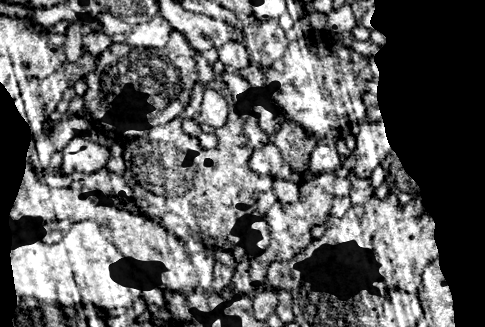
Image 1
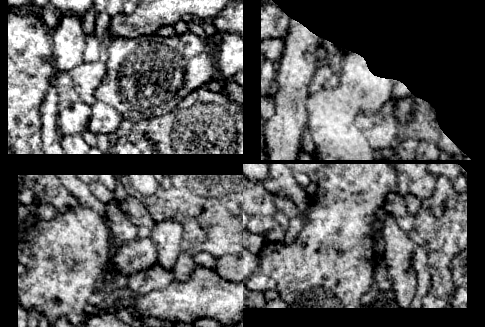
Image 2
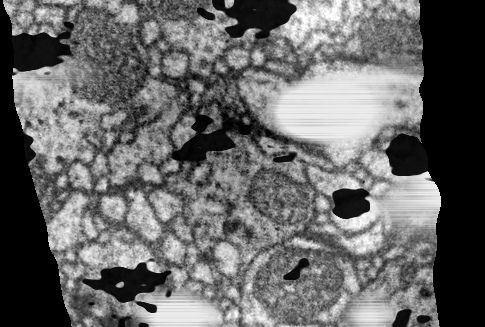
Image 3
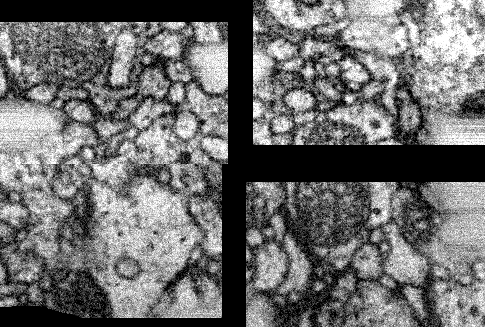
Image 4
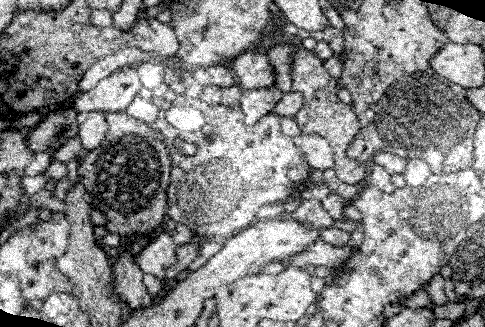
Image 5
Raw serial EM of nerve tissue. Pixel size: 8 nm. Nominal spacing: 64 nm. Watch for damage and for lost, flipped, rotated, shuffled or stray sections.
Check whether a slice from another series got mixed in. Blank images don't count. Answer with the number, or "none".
none

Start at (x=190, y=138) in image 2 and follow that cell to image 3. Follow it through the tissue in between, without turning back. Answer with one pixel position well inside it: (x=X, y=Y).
(x=284, y=204)

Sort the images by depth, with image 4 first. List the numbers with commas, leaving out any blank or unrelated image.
4, 3, 1, 5, 2

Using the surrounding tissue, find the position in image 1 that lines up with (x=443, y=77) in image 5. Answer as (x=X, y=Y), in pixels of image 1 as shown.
(x=383, y=307)

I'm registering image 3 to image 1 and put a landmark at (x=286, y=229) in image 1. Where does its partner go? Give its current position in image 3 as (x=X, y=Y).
(x=155, y=137)

